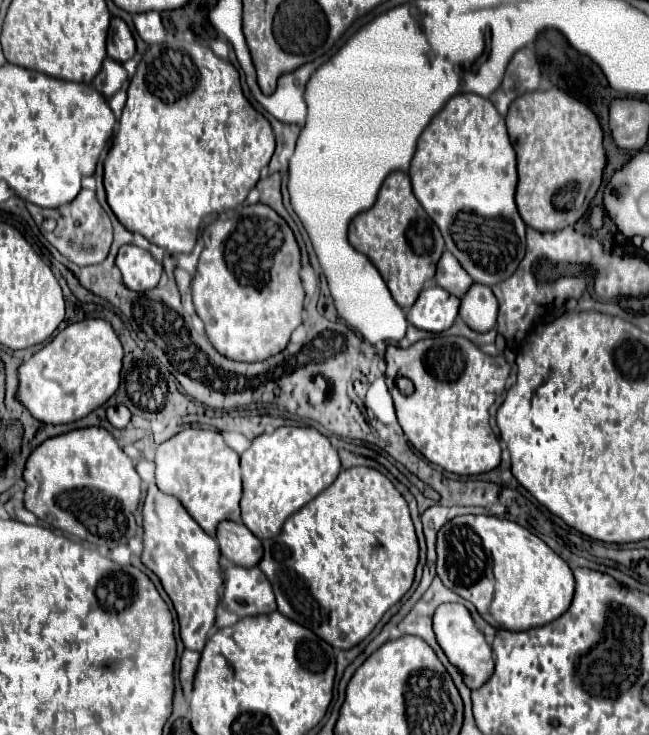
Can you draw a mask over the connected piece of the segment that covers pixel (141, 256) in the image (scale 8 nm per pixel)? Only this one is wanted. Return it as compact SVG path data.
M123 245L117 253L115 265L123 275L123 283L131 291L145 291L157 287L163 267L157 263L151 253L137 245Z

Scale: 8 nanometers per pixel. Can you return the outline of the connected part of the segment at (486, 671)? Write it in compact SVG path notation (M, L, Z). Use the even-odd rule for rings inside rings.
M443 603L435 609L433 631L435 631L437 643L445 651L451 665L455 665L463 673L465 685L469 685L471 691L479 689L493 673L493 651L487 645L483 633L477 631L477 627L471 619L471 613L461 603Z

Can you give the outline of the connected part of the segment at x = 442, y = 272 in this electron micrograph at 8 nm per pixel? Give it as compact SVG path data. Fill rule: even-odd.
M445 251L437 261L435 281L439 287L443 287L455 297L463 297L469 285L473 283L473 279L467 275L467 271L459 265L459 261L449 251Z

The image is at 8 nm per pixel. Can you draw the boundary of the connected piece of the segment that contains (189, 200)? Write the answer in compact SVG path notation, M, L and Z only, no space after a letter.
M169 41L169 43L151 45L145 51L145 55L141 57L141 61L137 65L137 73L131 77L131 83L129 83L129 89L127 89L127 103L125 103L123 115L119 119L119 131L117 131L117 135L115 135L115 139L113 139L113 143L107 151L107 157L103 161L103 185L105 185L105 191L107 191L107 203L109 203L111 211L115 213L115 217L119 219L119 223L125 229L129 229L131 233L143 235L149 243L163 247L169 255L191 253L191 249L197 241L197 231L199 231L199 225L201 225L203 217L209 215L209 213L223 213L223 211L229 211L229 209L241 205L245 201L247 193L259 181L259 173L261 173L263 167L267 167L273 151L275 151L275 137L273 137L271 125L245 99L245 95L241 91L241 83L239 83L239 73L231 65L231 61L217 57L209 47L201 47L197 43Z

